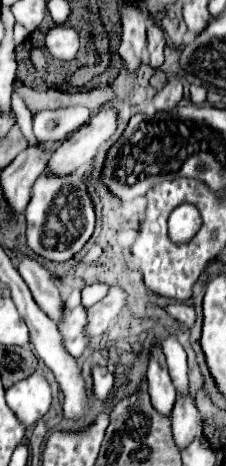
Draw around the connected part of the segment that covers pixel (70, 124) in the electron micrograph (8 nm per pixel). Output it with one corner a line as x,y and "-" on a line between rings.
84,106
60,108
60,110
42,110
34,116
34,134
38,140
56,144
68,134
76,132
90,118
90,110

